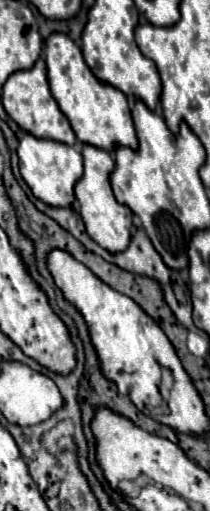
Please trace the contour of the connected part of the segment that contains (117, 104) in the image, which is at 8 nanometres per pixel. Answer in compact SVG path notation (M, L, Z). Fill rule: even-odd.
M52 34L46 40L46 64L52 96L62 114L68 118L78 142L102 148L106 152L112 152L116 146L126 146L132 150L138 148L128 98L118 88L96 80L96 76L88 70L80 48L66 34Z

